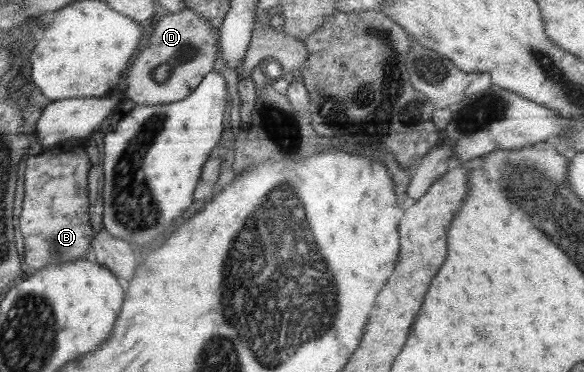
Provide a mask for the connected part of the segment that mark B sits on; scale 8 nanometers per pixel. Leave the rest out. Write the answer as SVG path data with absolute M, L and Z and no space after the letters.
M73 145L73 151L55 147L45 149L43 154L27 157L26 163L25 199L19 217L19 229L25 237L25 263L39 269L47 264L90 256L94 231L89 213L87 177L92 165L88 154L79 145Z

